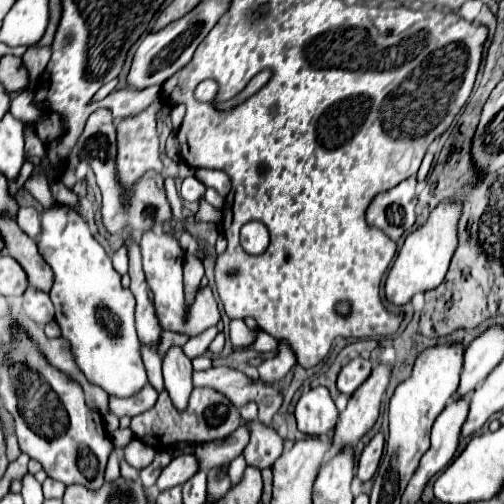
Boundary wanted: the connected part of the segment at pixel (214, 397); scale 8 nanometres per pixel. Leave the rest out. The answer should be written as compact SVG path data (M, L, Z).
M193 388L189 396L189 408L185 408L185 412L177 412L177 408L173 408L173 402L169 400L169 392L163 390L159 394L157 404L149 412L143 412L131 420L129 430L143 444L157 450L165 450L179 442L203 444L203 442L223 440L237 426L239 426L239 412L233 408L233 404L225 396L221 396L219 392L211 388Z

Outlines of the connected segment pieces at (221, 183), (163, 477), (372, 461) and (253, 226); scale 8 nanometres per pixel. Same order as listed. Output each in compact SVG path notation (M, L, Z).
M199 168L199 170L195 170L195 176L205 186L215 188L221 196L229 194L231 182L229 182L229 176L225 172L221 172L221 170L209 170L209 168Z
M181 454L177 458L173 458L169 462L169 466L165 466L157 478L157 488L159 492L163 490L169 490L173 486L179 486L179 484L185 484L195 472L199 470L197 466L197 460L191 456L191 454Z
M383 432L375 434L375 436L371 438L371 442L369 442L369 444L363 448L363 452L361 452L359 466L357 466L357 478L359 478L361 482L373 478L373 474L377 472L381 454L383 454Z
M247 222L241 228L241 246L249 254L261 254L269 244L269 232L261 222Z

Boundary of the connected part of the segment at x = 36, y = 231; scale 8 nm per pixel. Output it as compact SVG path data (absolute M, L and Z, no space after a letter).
M21 208L19 214L17 214L17 224L35 242L39 240L39 236L41 236L41 220L39 220L39 212L35 208Z

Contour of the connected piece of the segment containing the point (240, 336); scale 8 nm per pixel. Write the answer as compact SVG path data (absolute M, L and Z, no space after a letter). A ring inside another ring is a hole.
M233 319L229 322L229 336L231 343L237 344L237 347L248 346L254 340L254 332L249 330L241 319Z

